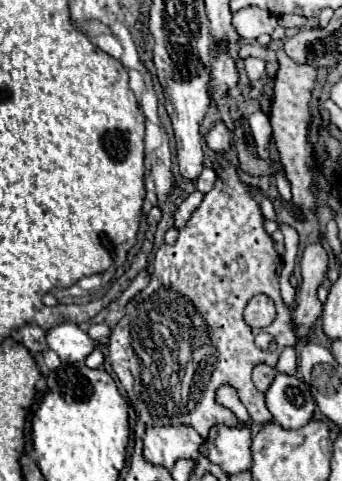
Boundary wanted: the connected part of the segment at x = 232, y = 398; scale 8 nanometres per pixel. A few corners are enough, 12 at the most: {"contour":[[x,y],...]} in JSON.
{"contour":[[228,385],[220,387],[218,401],[236,413],[240,423],[250,419],[246,407]]}

